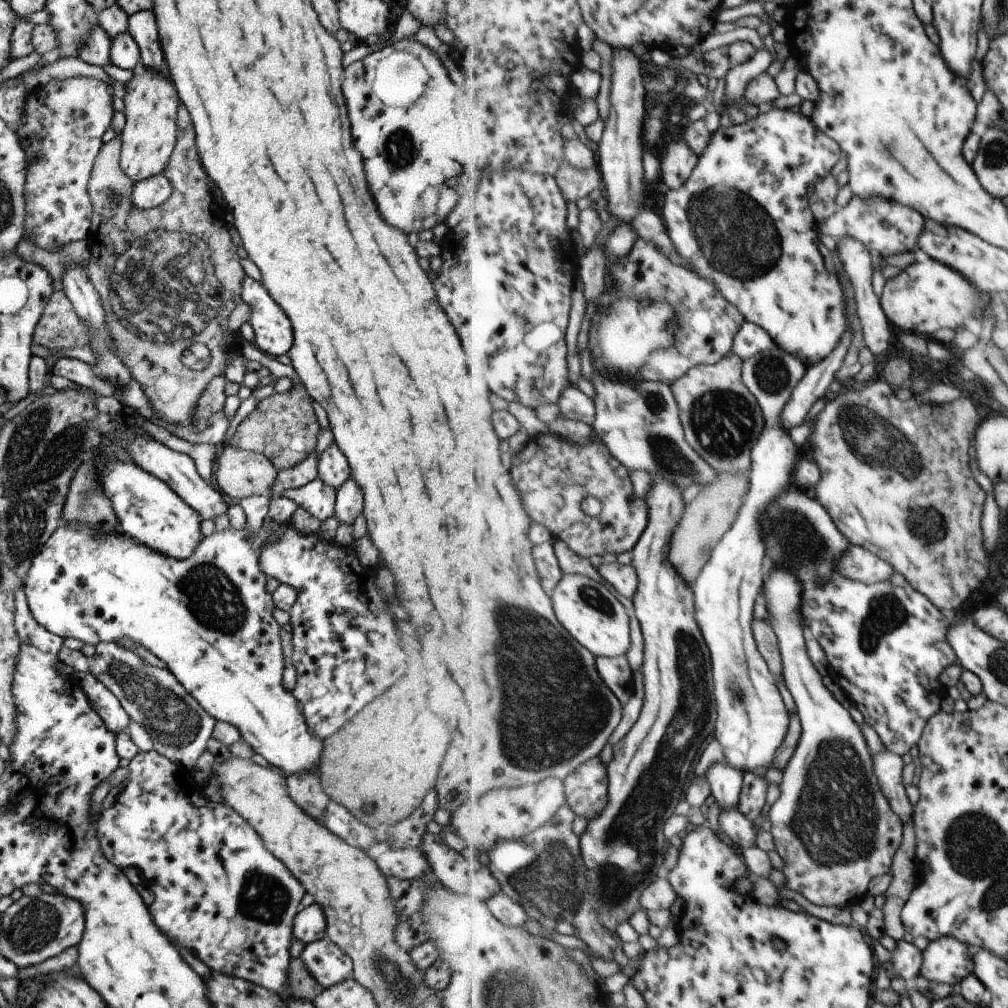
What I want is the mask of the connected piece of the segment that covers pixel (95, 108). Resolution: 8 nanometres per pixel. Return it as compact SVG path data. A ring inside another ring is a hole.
M72 77L49 80L25 98L23 114L12 127L23 150L27 170L23 186L23 236L41 250L59 251L71 242L84 241L89 230L92 207L87 184L93 160L103 144L101 137L110 128L113 118L112 93L105 82L93 78Z

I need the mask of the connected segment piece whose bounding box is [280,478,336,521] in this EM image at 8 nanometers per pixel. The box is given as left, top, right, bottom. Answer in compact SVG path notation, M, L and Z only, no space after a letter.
M315 478L297 489L283 490L280 496L289 498L310 516L324 521L333 517L335 492L336 490L331 486L327 486L319 478Z

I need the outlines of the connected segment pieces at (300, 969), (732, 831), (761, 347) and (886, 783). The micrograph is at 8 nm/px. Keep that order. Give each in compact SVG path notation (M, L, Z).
M291 957L285 994L289 998L312 1001L322 990L314 976L306 971L301 957Z
M720 808L718 824L731 841L741 849L756 846L758 829L753 826L753 822L747 816L739 811L739 808Z
M746 321L735 336L732 352L741 356L743 360L748 360L774 347L774 338L765 328Z
M881 750L873 756L873 768L879 778L882 792L890 800L890 804L899 814L902 822L914 822L915 806L907 796L905 784L903 784L903 770L905 766L905 757L894 754L889 750Z

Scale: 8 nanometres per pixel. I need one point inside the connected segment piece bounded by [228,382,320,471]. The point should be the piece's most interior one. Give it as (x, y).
(282, 428)

